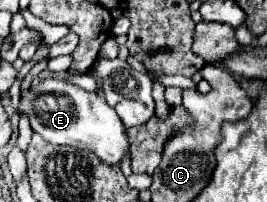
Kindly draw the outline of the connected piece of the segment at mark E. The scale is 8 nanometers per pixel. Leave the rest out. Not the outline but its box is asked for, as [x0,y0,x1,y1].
[19,79,129,165]

